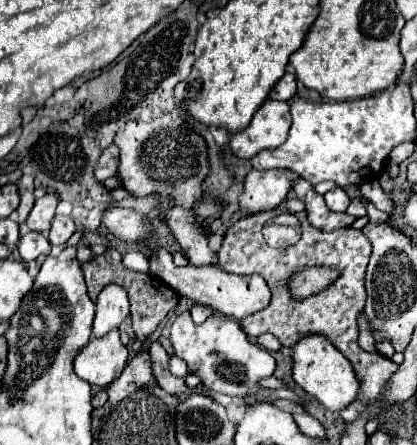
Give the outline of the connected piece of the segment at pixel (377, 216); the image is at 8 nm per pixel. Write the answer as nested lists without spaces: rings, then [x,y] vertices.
[[[367,200],[367,216],[369,221],[374,224],[385,223],[388,219],[387,213],[378,210],[369,200]]]

